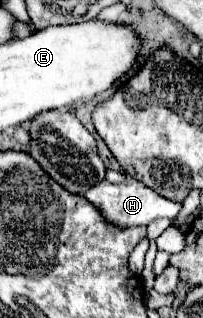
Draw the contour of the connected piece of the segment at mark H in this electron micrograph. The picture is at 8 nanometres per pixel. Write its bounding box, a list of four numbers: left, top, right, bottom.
[86,180,182,228]

